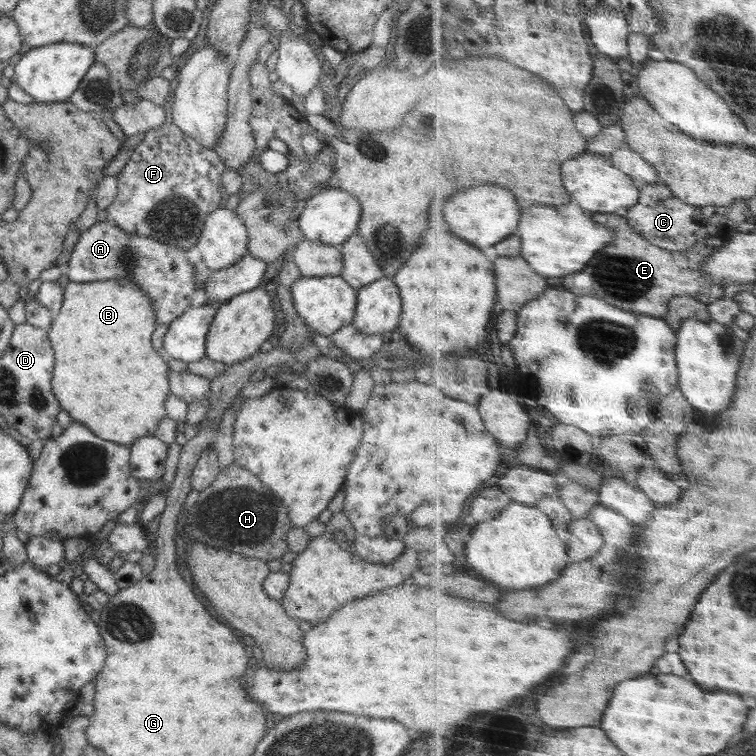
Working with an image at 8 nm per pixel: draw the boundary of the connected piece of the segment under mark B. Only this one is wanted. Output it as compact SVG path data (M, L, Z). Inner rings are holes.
M113 278L112 280L100 280L93 283L75 283L70 281L63 289L63 303L58 314L52 319L51 327L47 329L52 348L54 348L54 378L52 378L52 392L56 396L58 404L66 410L71 420L77 420L80 424L89 428L96 436L104 440L114 441L129 447L134 440L141 436L152 436L158 426L158 422L166 416L165 400L170 394L168 375L171 370L164 357L152 347L151 336L157 326L157 317L154 314L149 296L130 278Z

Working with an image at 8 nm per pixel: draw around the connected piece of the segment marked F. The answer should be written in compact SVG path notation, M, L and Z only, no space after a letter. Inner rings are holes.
M166 123L162 128L146 132L145 135L116 175L117 195L106 211L114 224L127 233L147 236L189 250L196 246L205 225L205 218L224 203L220 193L221 174L228 167L217 152L198 144L194 137L186 135L173 123Z

